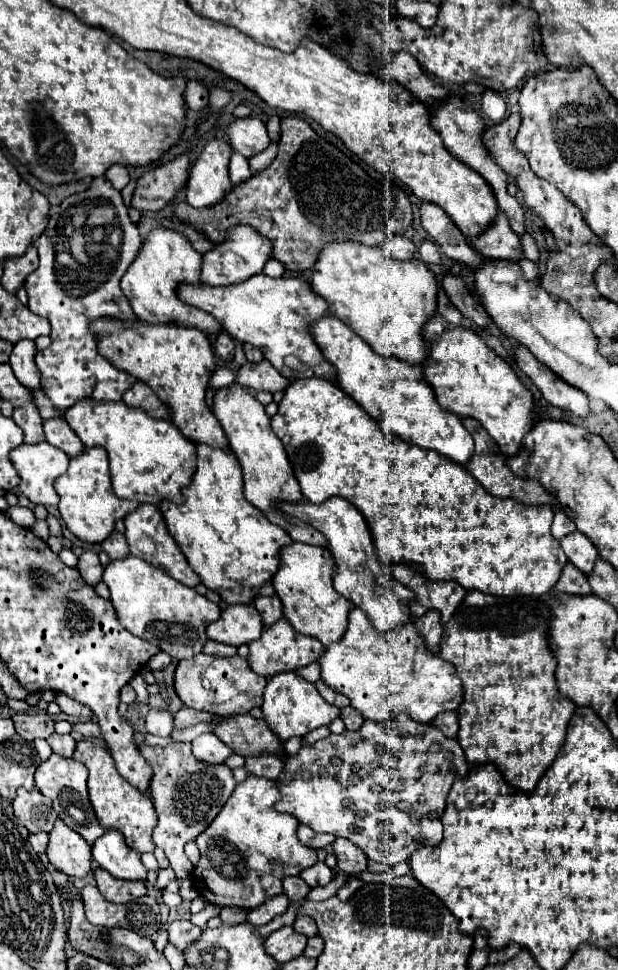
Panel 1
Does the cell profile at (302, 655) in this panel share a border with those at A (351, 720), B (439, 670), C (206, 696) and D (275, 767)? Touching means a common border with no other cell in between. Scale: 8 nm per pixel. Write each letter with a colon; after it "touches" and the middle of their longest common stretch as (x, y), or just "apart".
A: apart
B: touches (320, 653)
C: touches (255, 670)
D: apart

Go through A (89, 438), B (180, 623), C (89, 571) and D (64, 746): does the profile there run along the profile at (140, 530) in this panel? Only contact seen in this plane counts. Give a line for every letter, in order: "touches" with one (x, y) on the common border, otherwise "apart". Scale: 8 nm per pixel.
A: touches (150, 504)
B: touches (163, 569)
C: apart
D: apart

